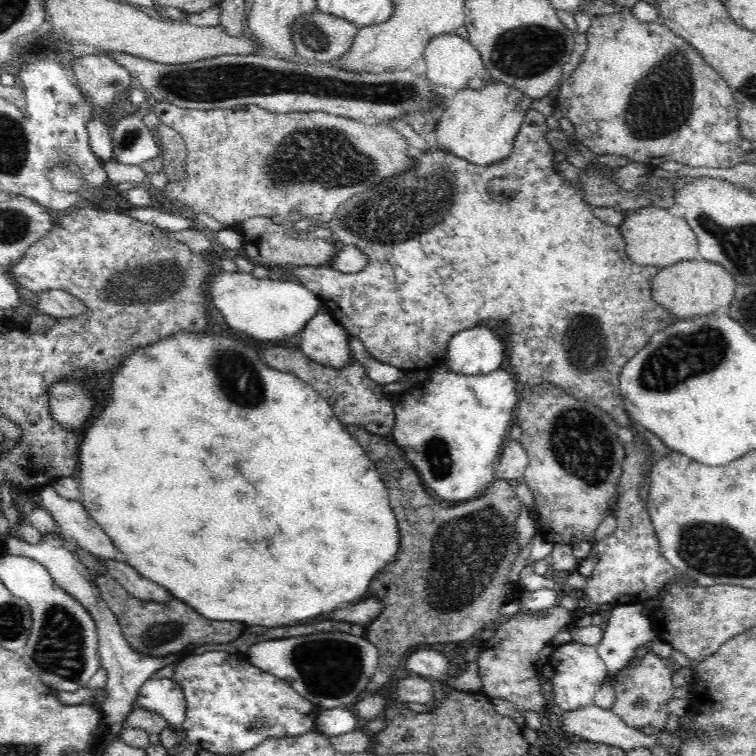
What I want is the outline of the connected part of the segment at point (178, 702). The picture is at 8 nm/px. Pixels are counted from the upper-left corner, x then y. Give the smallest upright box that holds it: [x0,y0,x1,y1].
[135,678,187,728]

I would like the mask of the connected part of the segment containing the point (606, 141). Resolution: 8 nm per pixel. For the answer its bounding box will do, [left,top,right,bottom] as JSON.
[556,7,748,168]

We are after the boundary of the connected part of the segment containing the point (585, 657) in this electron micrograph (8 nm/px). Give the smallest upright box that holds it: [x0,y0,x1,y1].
[548,641,607,711]

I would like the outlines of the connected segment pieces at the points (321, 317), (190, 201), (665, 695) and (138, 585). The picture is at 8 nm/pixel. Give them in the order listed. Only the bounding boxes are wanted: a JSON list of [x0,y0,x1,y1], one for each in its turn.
[[299,312,352,368],[153,101,416,227],[611,651,673,730],[105,559,172,603]]

